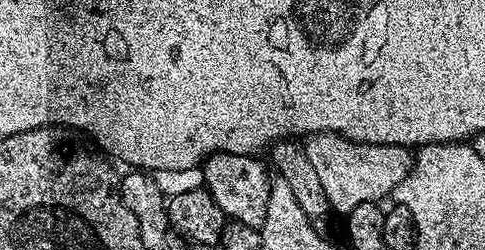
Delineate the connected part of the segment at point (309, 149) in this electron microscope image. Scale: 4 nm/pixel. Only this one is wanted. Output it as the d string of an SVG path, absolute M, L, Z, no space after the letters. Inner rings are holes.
M329 132L308 136L304 146L332 210L339 215L349 214L356 205L377 203L383 197L388 198L399 181L409 175L413 164L413 155L408 147L355 142Z

